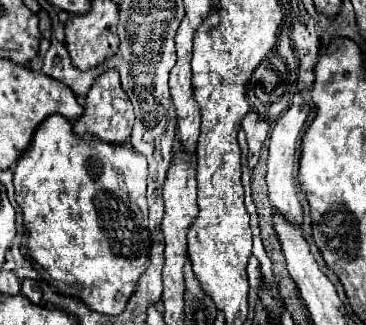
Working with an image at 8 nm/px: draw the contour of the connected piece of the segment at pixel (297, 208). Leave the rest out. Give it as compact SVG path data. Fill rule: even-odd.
M307 102L289 106L283 112L283 116L275 122L273 132L269 136L269 158L267 158L269 200L271 200L271 206L275 208L275 212L279 212L283 218L287 218L295 228L303 226L303 210L301 210L301 204L299 204L299 198L297 198L297 188L295 188L295 170L297 170L295 152L297 152L299 134L303 130L307 114L309 114L309 104Z

